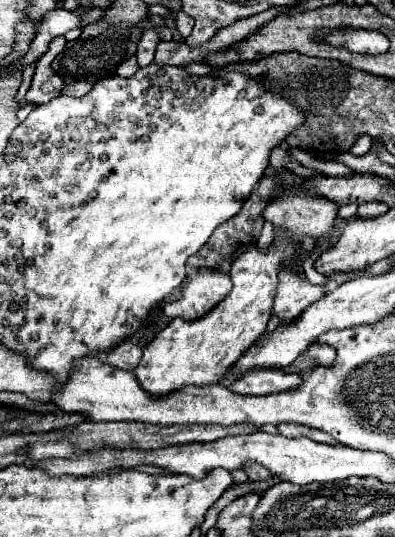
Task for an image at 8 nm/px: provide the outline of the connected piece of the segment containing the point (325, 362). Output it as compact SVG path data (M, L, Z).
M315 342L309 346L307 352L303 352L289 368L283 368L285 372L297 372L303 374L307 370L313 370L317 366L329 366L337 356L337 350L329 344L321 344L321 342Z

